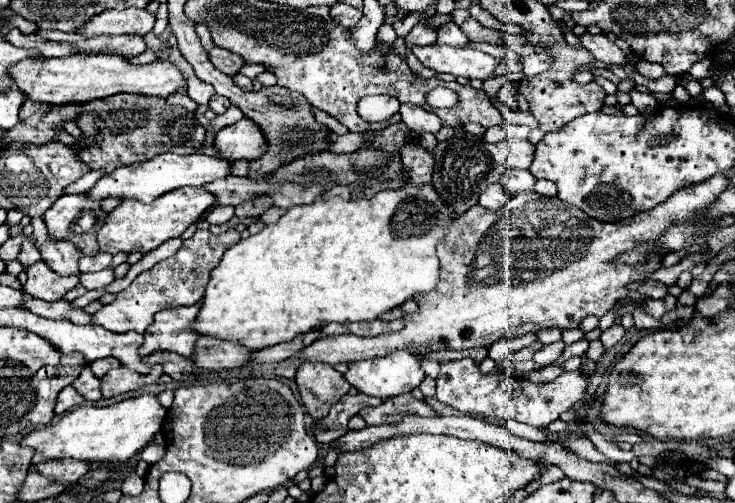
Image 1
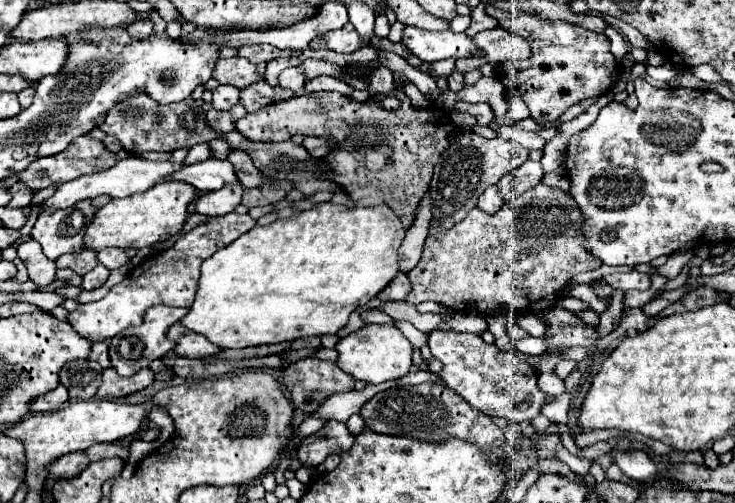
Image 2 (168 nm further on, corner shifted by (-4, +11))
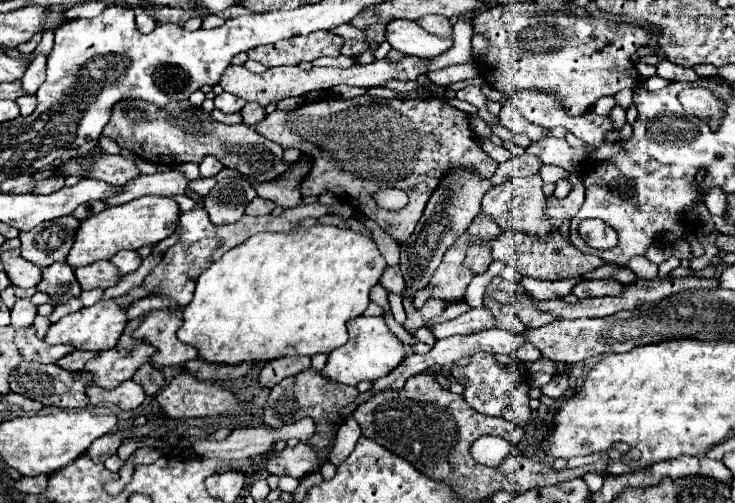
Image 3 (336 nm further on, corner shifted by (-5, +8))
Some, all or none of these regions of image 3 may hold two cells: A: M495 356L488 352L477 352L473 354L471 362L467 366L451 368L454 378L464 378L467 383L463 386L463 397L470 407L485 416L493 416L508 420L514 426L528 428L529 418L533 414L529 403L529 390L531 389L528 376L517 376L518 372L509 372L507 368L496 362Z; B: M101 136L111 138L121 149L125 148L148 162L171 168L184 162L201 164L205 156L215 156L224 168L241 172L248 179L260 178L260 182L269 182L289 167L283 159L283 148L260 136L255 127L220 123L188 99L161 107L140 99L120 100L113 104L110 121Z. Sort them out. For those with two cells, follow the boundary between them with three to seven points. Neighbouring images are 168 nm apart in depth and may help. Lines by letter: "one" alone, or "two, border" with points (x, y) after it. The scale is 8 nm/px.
A: one
B: one

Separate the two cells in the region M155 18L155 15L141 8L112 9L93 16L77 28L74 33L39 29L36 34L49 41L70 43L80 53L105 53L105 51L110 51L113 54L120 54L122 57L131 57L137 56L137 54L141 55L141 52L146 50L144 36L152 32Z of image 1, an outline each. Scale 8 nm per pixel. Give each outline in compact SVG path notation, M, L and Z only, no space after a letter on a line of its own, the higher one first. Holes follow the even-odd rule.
M141 8L101 12L77 28L75 33L85 38L135 34L144 37L152 32L156 16Z
M39 29L36 32L49 41L70 43L80 53L105 53L110 51L113 54L120 54L122 57L141 55L146 50L144 37L135 34L123 34L117 36L97 36L85 38L77 33L65 33L61 31L46 31Z

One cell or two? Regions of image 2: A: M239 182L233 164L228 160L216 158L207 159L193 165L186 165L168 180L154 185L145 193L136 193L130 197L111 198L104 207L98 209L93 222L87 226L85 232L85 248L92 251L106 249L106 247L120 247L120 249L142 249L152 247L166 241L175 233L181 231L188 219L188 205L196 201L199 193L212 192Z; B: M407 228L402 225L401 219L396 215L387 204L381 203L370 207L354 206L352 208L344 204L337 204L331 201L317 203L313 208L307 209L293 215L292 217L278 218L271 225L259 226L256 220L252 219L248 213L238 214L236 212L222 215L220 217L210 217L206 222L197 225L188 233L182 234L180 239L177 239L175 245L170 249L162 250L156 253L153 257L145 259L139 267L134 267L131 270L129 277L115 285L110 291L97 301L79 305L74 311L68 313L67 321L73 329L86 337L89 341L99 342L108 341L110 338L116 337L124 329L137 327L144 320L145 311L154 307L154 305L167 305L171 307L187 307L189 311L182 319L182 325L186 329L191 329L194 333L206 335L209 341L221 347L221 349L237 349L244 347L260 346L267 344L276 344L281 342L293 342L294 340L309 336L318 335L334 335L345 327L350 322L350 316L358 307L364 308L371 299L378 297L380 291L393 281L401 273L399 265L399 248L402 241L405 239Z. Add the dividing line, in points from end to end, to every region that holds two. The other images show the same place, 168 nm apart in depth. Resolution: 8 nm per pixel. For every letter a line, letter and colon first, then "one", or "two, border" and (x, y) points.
A: two, border (168, 180), (189, 182), (199, 192)
B: two, border (256, 225), (219, 248), (200, 265), (198, 287), (194, 295), (194, 301), (189, 308)

